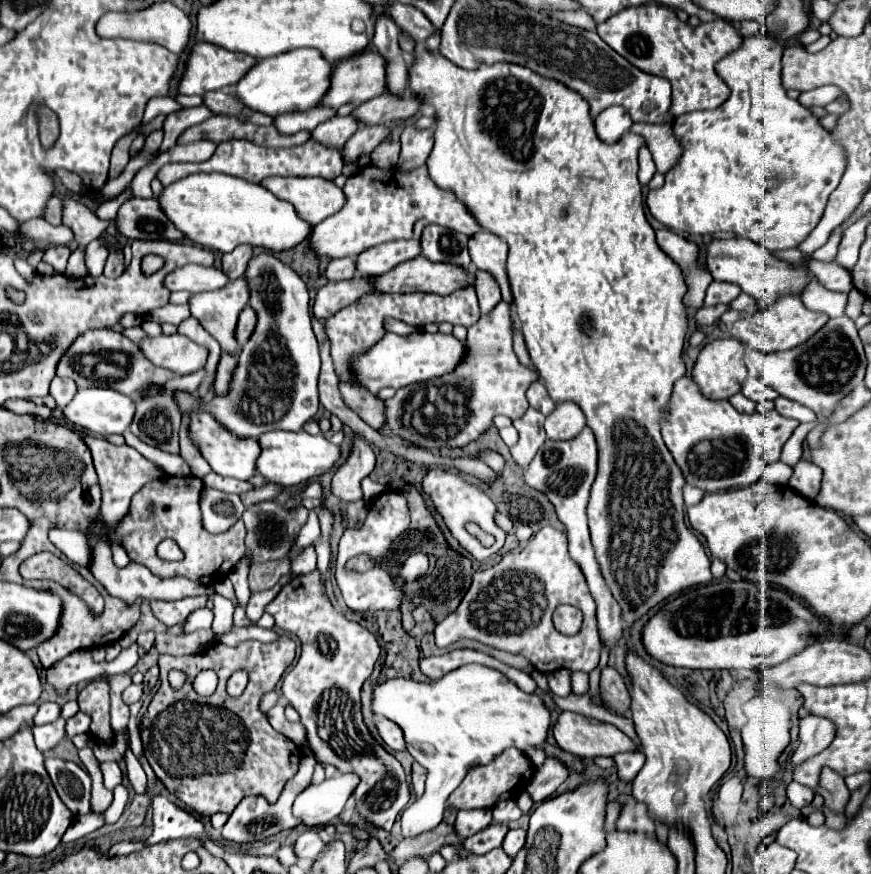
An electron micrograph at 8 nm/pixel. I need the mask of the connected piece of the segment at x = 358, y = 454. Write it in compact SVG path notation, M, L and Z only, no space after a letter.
M362 438L354 440L354 448L350 458L336 470L332 478L332 494L344 502L363 499L360 482L374 470L376 458L370 444Z

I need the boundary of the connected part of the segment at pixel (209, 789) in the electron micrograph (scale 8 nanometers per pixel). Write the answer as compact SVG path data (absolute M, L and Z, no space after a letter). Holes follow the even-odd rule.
M282 636L274 644L246 640L238 646L226 646L214 642L200 654L160 656L162 684L144 714L144 720L156 716L158 724L158 732L156 726L148 726L150 738L156 738L156 776L166 784L168 792L200 816L212 816L216 812L230 814L242 798L256 794L268 798L268 802L276 802L284 784L298 772L298 746L276 732L268 716L260 710L262 696L274 690L292 664L294 650L294 640ZM172 668L182 668L190 678L200 670L214 670L218 674L218 688L212 696L198 696L190 682L182 690L172 690L168 684L168 672ZM236 670L248 672L248 683L238 698L232 698L226 692L226 682Z

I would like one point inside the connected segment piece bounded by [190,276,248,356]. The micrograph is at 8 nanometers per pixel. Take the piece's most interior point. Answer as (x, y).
(218, 311)

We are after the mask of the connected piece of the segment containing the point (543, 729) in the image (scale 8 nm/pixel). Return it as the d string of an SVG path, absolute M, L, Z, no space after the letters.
M468 664L430 684L404 678L386 680L374 688L372 710L402 728L408 752L428 770L424 796L402 812L404 838L414 838L442 822L448 796L460 786L470 768L490 764L506 748L526 752L536 768L546 758L542 746L548 738L550 712L542 698L522 692L502 672L488 666Z

